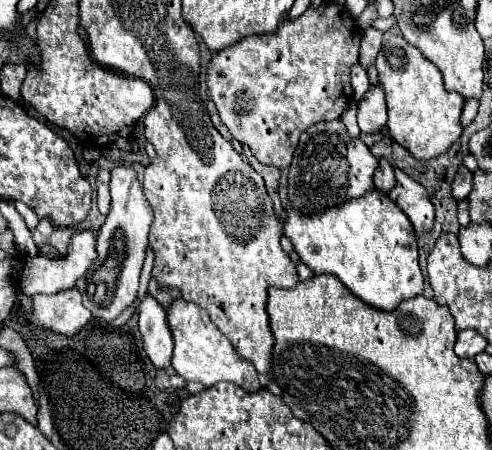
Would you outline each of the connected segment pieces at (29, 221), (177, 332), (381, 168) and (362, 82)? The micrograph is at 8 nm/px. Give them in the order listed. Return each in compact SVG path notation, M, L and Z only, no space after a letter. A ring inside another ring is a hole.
M18 203L16 205L16 209L18 209L18 213L24 217L24 221L26 221L26 225L28 225L28 229L34 229L36 225L38 225L38 215L34 213L34 209L30 209L28 205L22 205L22 203Z
M176 299L172 307L168 309L168 323L174 335L174 357L172 367L178 375L182 375L186 381L198 381L206 387L212 387L220 381L234 383L246 391L258 391L260 381L258 373L252 365L252 361L246 361L238 355L238 351L230 345L230 341L218 331L218 327L210 321L208 313L202 311L202 307Z
M380 157L378 169L376 169L376 173L374 173L374 185L376 185L380 191L388 193L388 191L394 187L394 183L396 183L396 179L394 179L394 171L392 171L388 159L386 159L386 157Z
M356 63L356 65L352 67L352 89L354 89L354 101L360 101L362 95L368 91L368 87L370 87L368 73L366 73L366 69L364 69L360 63Z

